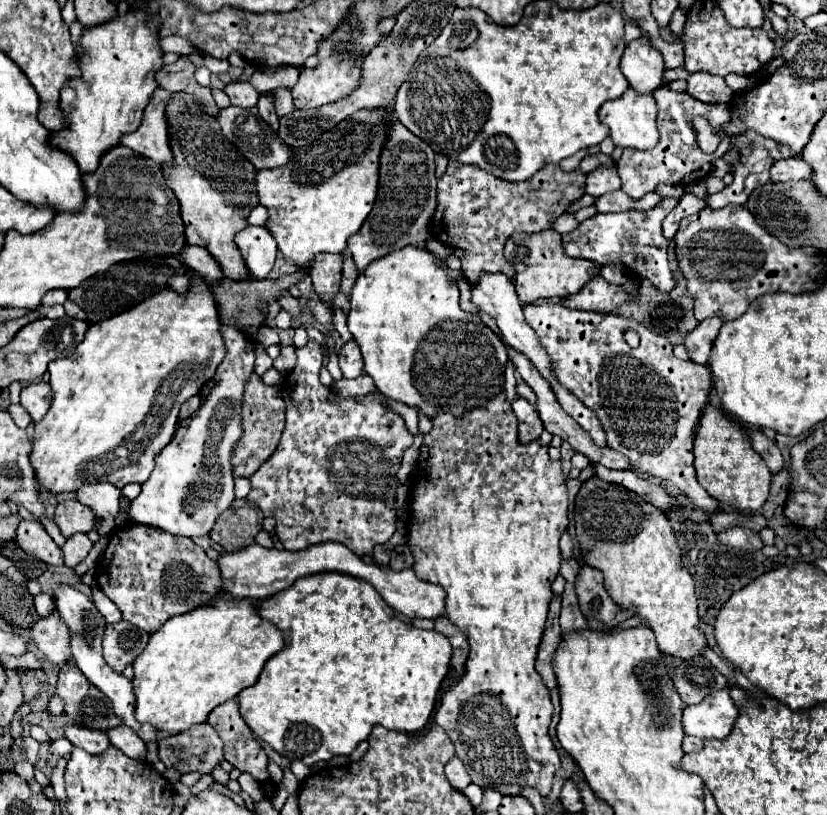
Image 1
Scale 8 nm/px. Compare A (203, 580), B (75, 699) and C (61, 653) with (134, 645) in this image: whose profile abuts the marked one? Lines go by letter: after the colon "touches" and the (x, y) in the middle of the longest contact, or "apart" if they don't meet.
A: touches (136, 626)
B: apart
C: apart

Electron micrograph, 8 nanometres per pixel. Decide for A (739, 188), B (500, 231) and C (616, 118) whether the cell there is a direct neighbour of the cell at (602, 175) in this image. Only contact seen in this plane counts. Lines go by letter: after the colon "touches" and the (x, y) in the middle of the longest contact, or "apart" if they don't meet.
A: apart
B: touches (585, 183)
C: apart

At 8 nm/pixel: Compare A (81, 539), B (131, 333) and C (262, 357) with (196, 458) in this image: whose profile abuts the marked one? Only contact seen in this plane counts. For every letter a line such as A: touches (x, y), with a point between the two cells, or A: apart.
A: apart
B: touches (158, 455)
C: touches (255, 357)

